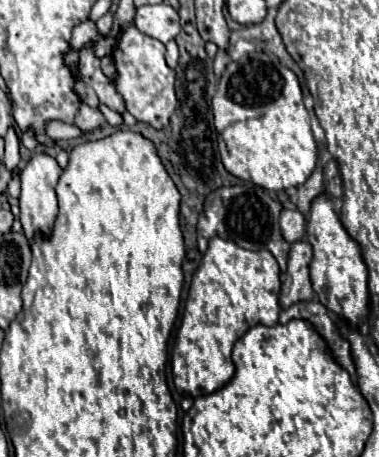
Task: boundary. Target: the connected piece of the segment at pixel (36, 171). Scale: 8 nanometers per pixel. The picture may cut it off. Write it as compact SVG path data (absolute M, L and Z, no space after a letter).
M45 152L35 154L27 166L21 172L21 194L19 194L19 220L23 224L23 232L25 236L31 240L33 234L37 230L41 232L49 232L55 218L57 218L57 196L55 196L55 184L59 180L61 174L61 166L57 164L57 160Z

